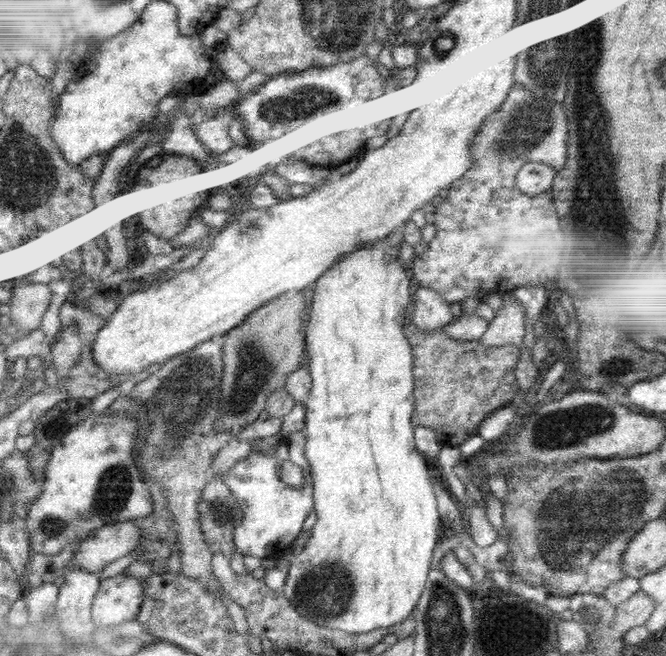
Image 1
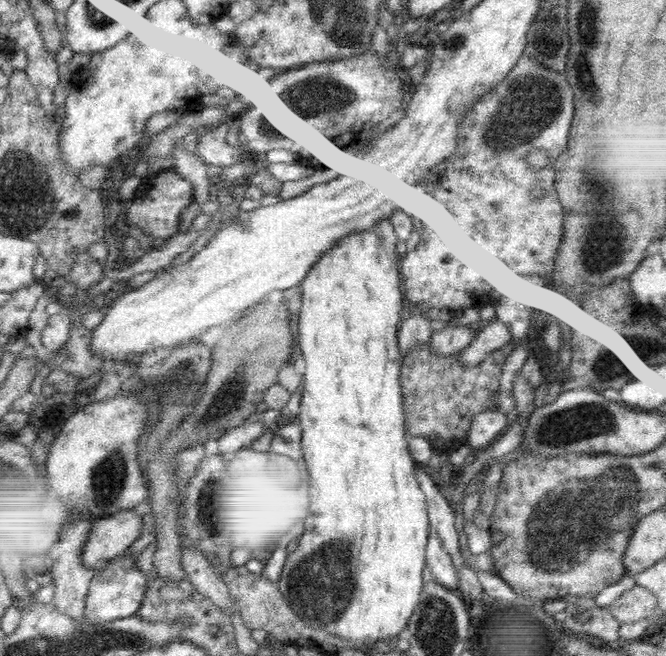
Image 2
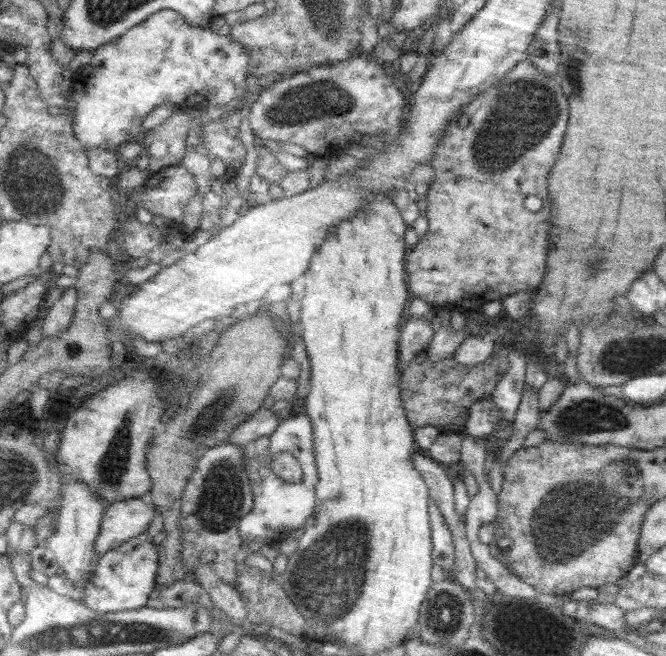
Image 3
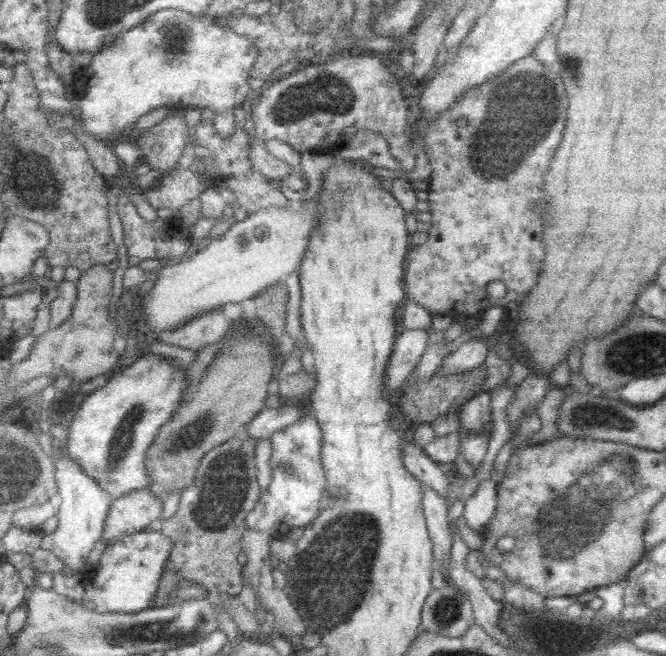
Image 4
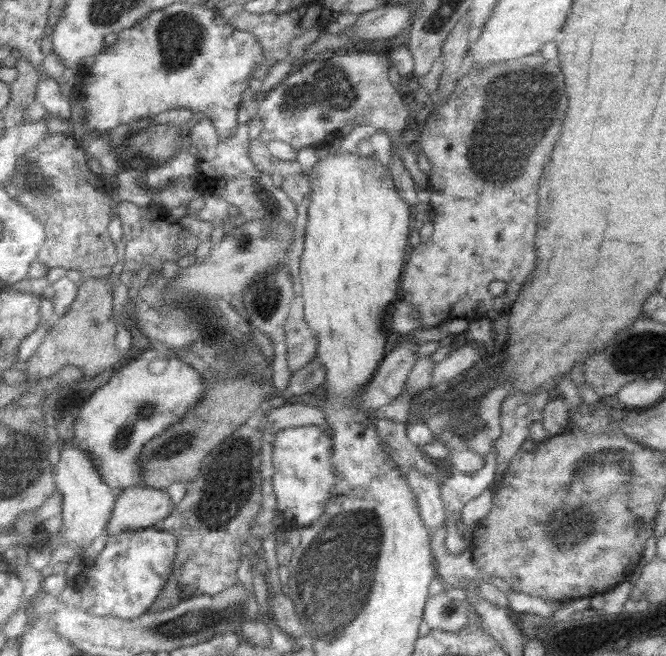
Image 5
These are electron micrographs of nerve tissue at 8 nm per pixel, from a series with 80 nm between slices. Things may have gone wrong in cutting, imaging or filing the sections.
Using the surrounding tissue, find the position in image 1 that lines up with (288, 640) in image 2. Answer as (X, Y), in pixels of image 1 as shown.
(295, 644)

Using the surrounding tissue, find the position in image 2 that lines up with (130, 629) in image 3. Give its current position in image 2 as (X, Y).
(126, 636)

